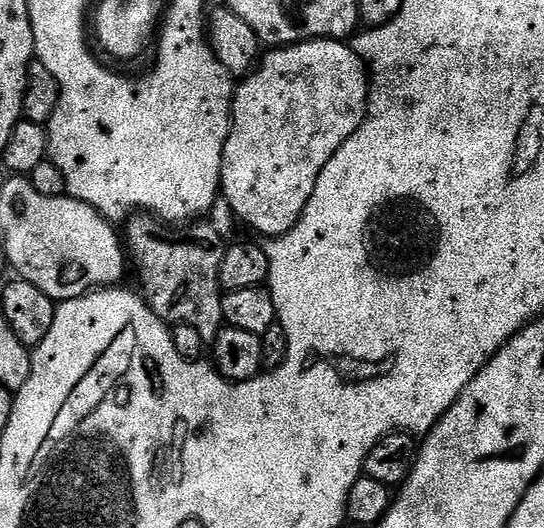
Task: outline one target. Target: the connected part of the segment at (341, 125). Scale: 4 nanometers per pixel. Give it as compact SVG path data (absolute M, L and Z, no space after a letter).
M327 39L324 41L300 41L296 45L284 45L269 50L270 54L263 56L257 62L256 68L245 78L246 81L237 86L234 91L234 104L230 115L230 134L222 147L222 183L221 196L226 197L230 209L250 229L263 233L263 238L273 239L284 235L300 219L308 199L312 199L312 191L316 191L316 179L320 179L320 171L336 155L336 151L351 137L360 127L360 123L368 116L368 102L370 100L370 83L368 70L365 64L359 60L358 54L345 40Z

